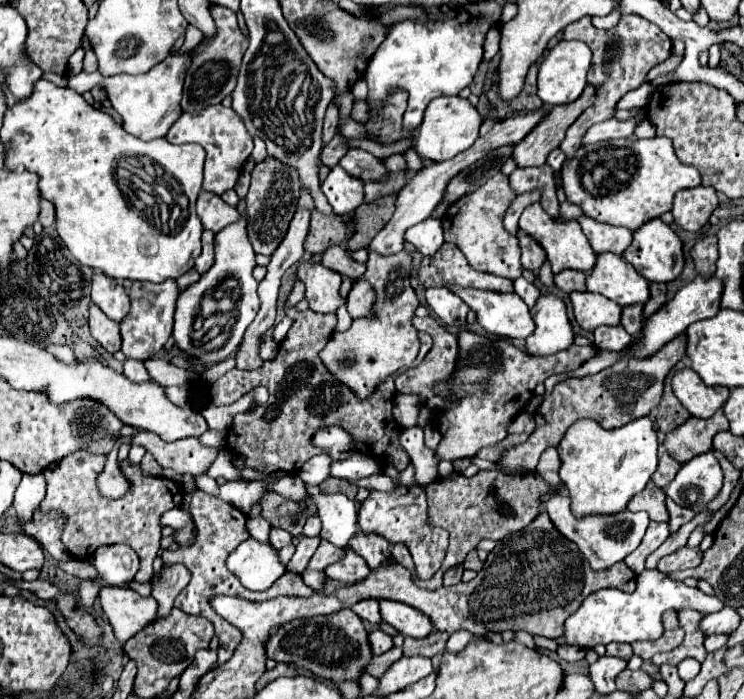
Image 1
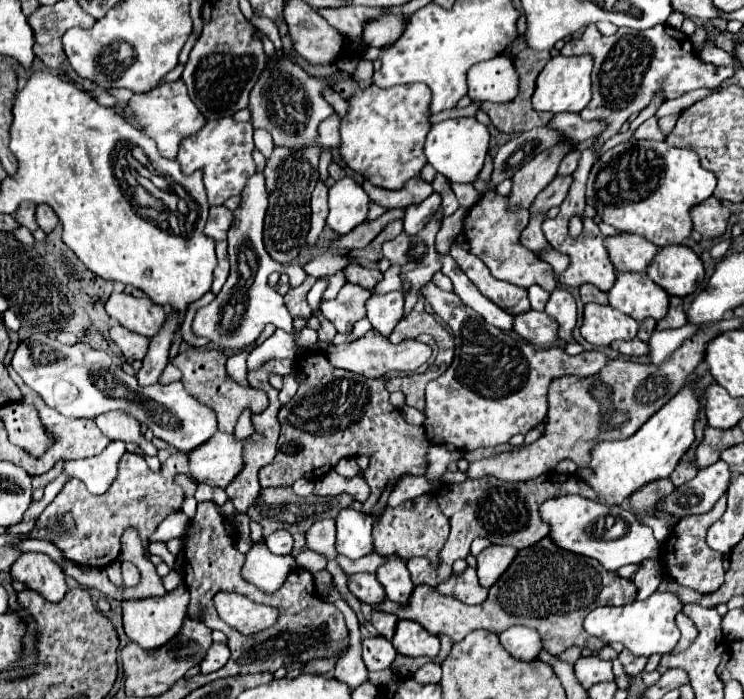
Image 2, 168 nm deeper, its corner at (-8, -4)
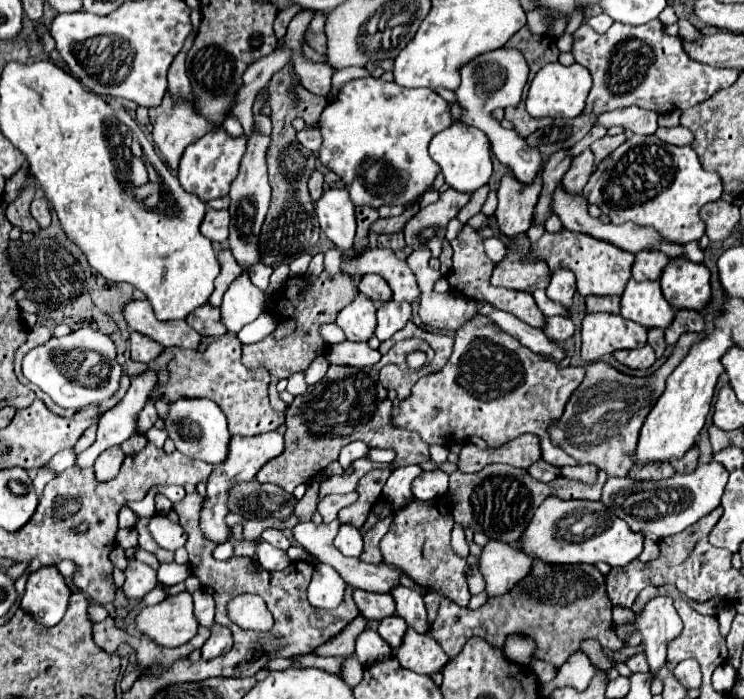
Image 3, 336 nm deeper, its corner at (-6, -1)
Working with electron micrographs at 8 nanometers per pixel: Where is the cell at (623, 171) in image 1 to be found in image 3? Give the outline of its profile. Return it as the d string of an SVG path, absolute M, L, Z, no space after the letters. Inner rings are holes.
M634 134L628 138L614 154L610 154L598 170L590 176L588 184L584 186L582 194L588 198L590 204L598 204L604 214L610 216L614 224L634 222L638 226L652 226L656 228L664 238L680 244L688 244L692 240L700 240L700 236L706 230L706 224L700 218L700 208L708 202L714 202L722 196L722 178L716 172L706 172L700 166L700 160L696 152L690 146L672 146L666 142L660 142L656 136L638 136Z

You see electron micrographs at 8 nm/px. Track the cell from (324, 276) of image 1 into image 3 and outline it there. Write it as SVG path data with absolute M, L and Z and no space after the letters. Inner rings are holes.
M358 294L356 300L338 314L336 324L344 330L348 340L368 342L376 330L376 304L364 298L364 294Z

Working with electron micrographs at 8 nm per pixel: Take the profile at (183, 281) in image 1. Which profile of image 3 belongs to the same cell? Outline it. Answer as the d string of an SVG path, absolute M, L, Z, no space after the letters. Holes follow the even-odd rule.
M210 304L202 306L202 308L196 308L188 318L186 322L202 336L224 336L226 330L220 322L220 310L212 308Z

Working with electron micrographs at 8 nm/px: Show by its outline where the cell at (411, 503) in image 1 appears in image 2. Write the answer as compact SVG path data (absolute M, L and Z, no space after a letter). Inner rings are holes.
M434 493L420 495L416 499L410 499L398 507L386 507L380 517L376 519L372 527L372 537L374 537L374 549L378 555L388 557L396 553L402 559L410 557L426 557L432 563L438 563L440 557L438 553L442 551L442 545L446 543L450 529L444 513L440 511Z

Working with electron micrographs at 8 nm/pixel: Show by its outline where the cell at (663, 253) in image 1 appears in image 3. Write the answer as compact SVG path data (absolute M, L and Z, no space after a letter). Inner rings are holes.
M688 258L670 260L664 268L662 294L674 308L686 310L704 310L712 298L710 288L710 270L704 264L694 264Z

